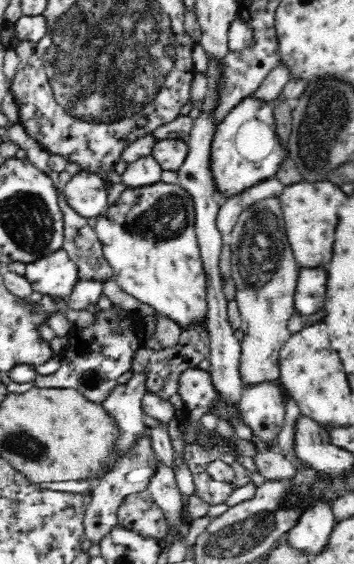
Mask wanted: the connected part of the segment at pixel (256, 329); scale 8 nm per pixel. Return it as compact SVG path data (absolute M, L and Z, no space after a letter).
M278 194L264 196L254 200L241 209L236 225L228 235L231 245L231 274L234 282L235 301L238 303L242 318L241 330L244 339L241 343L240 372L244 383L258 383L260 381L277 381L279 379L280 353L292 336L288 329L288 322L297 313L296 287L300 271L305 267L298 262L292 242L288 240L288 228L284 218L284 204Z

